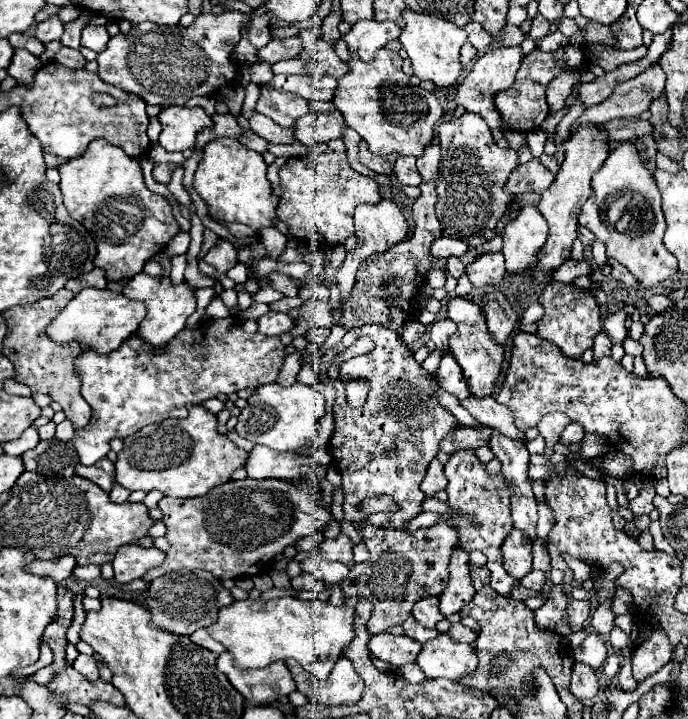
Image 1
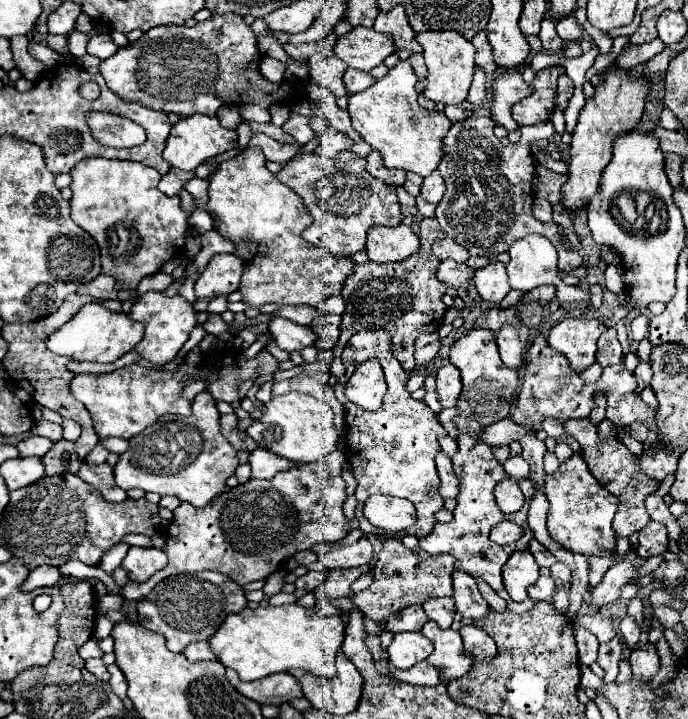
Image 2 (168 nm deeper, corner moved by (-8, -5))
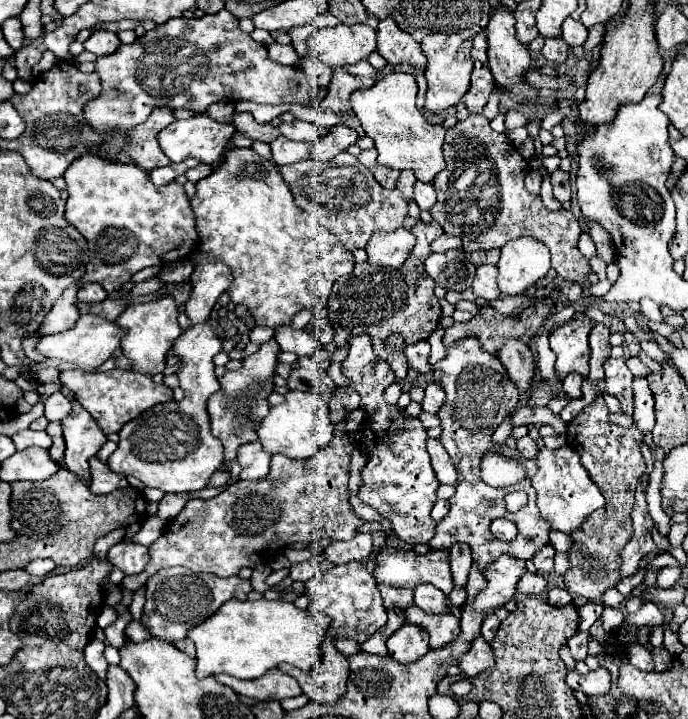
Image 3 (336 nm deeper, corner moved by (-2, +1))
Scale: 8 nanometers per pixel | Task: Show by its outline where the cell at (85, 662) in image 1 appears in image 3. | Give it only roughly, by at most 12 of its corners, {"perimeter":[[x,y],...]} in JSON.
{"perimeter":[[92,640],[86,650],[86,664],[106,680],[108,662],[104,644]]}

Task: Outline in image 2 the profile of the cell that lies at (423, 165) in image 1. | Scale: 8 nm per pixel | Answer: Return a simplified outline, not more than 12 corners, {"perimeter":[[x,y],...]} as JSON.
{"perimeter":[[438,172],[424,178],[422,192],[428,202],[438,204],[444,180]]}

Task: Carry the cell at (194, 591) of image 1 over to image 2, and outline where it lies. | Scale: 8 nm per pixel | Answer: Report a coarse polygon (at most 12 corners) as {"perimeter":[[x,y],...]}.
{"perimeter":[[220,572],[172,576],[138,602],[138,622],[172,652],[210,640],[246,608]]}

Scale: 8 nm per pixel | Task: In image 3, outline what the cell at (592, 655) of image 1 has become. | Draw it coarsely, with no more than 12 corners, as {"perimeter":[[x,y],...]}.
{"perimeter":[[606,668],[575,678],[567,670],[567,684],[586,694],[600,696],[610,690]]}

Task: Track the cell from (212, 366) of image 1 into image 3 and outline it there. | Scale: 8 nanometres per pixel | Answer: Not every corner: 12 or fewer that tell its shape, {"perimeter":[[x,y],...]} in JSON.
{"perimeter":[[64,370],[60,382],[108,436],[172,388],[132,370]]}

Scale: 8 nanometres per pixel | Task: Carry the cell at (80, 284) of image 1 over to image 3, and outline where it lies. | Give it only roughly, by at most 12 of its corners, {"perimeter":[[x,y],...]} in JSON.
{"perimeter":[[88,282],[78,290],[78,300],[102,302],[108,294],[104,288]]}

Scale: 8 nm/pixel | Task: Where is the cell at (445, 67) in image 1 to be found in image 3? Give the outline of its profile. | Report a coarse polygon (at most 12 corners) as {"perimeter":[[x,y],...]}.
{"perimeter":[[458,34],[422,40],[424,106],[460,104],[470,88],[472,42]]}

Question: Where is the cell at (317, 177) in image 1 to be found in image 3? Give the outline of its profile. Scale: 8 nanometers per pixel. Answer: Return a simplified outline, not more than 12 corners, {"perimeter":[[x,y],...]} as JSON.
{"perimeter":[[348,152],[278,170],[348,250],[394,232],[408,200]]}

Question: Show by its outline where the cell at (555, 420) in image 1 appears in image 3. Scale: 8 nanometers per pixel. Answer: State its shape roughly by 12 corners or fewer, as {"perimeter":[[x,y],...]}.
{"perimeter":[[602,398],[568,424],[568,446],[604,508],[570,534],[568,592],[616,588],[646,472],[642,432],[610,424]]}

